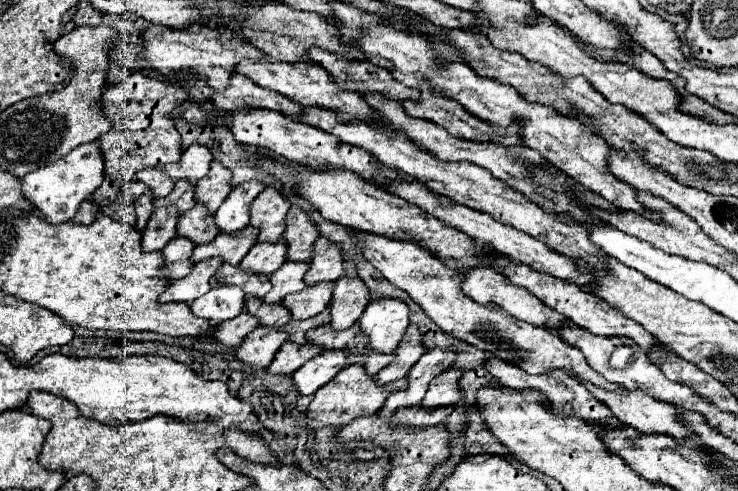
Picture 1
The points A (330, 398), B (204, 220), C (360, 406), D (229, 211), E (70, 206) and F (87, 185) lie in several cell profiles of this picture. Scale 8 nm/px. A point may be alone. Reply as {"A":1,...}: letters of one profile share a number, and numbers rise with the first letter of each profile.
{"A":1,"B":2,"C":1,"D":3,"E":4,"F":4}

